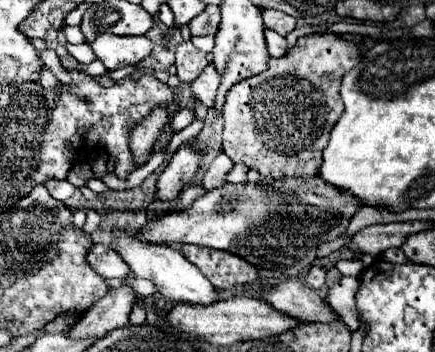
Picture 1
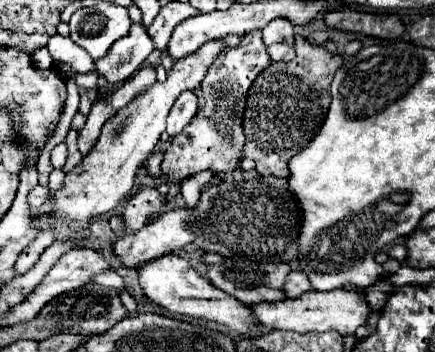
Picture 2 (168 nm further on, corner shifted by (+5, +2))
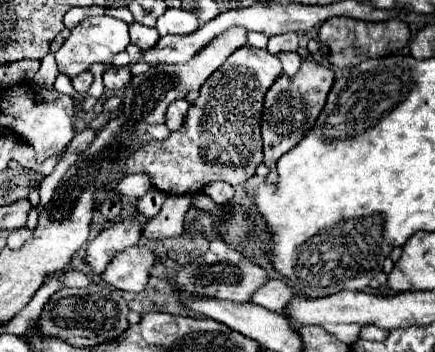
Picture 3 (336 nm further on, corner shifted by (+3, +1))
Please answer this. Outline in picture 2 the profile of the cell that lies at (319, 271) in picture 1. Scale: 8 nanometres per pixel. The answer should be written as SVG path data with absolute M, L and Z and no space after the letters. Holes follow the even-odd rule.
M290 272L286 276L286 282L284 282L284 294L286 298L296 298L304 292L308 292L312 286L308 282L308 276L304 276L304 272Z

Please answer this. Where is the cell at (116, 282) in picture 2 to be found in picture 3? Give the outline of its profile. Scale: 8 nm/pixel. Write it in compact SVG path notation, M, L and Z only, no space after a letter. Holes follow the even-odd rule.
M68 271L64 277L66 277L66 287L88 287L88 285L94 285L92 275L86 275L86 273L80 273L80 271Z

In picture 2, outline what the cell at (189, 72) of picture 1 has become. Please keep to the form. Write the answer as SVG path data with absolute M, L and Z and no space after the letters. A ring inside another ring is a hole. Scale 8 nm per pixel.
M214 40L206 42L188 58L176 60L174 66L168 70L166 82L154 82L144 94L138 94L102 126L102 134L94 148L82 158L82 162L72 172L66 174L62 188L54 192L54 224L50 228L54 232L54 240L74 242L90 238L90 218L110 212L130 194L136 170L154 152L160 134L166 130L166 116L174 106L176 98L184 90L194 90L200 86L208 68L222 50L224 44L220 40Z

